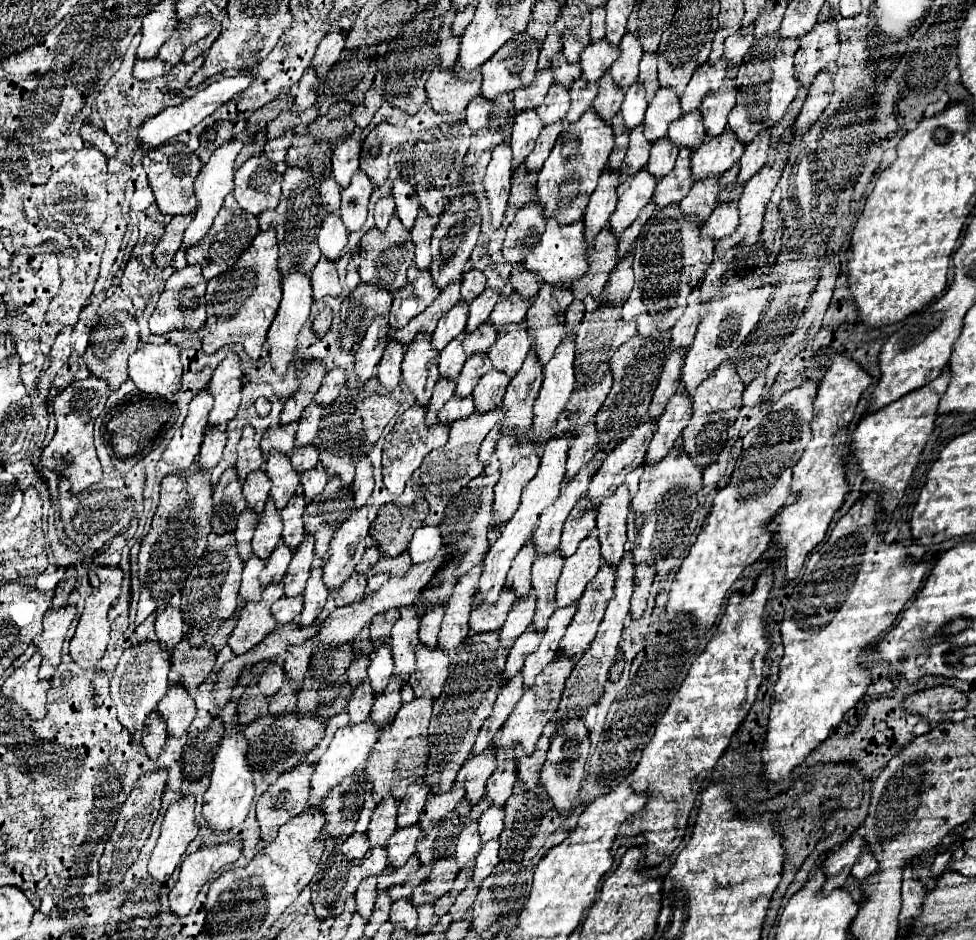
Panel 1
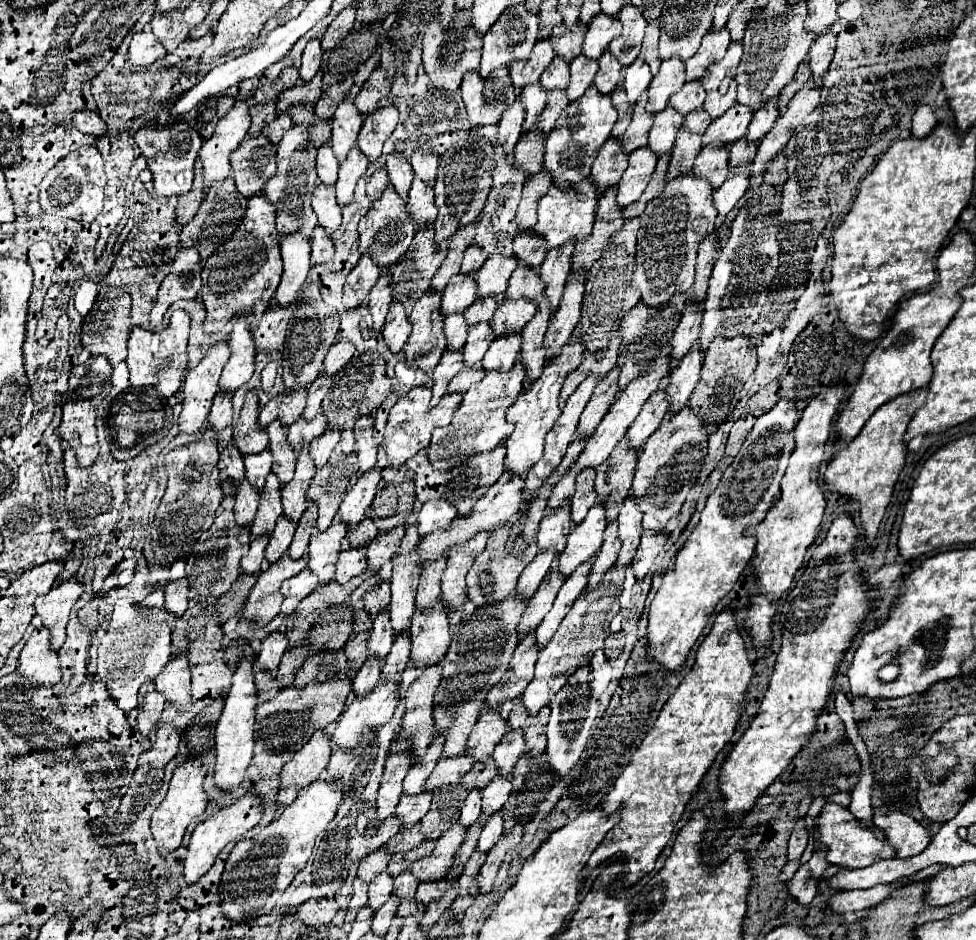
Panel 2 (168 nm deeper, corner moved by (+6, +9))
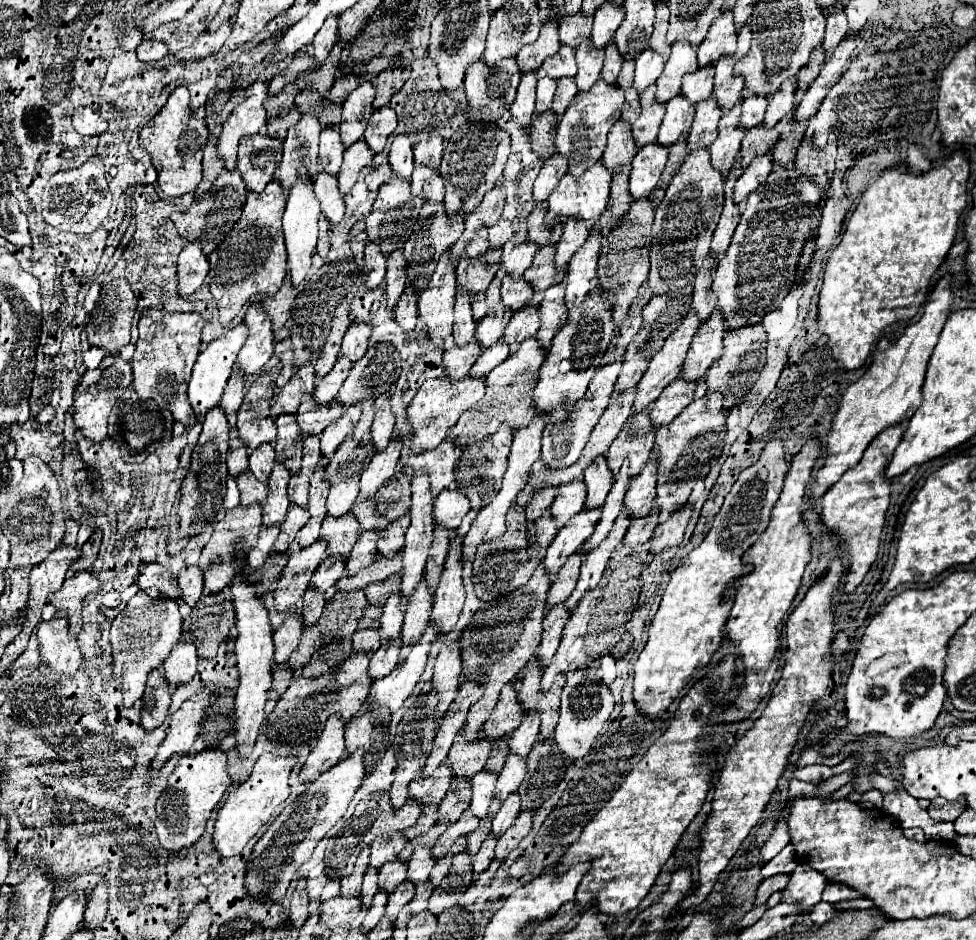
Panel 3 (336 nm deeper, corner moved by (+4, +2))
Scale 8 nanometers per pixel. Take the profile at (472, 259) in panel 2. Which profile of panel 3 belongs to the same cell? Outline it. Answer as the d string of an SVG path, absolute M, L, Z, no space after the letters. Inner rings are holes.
M486 226L474 234L474 238L468 242L466 246L466 256L468 258L480 258L484 256L484 252L488 250L488 232L486 232Z

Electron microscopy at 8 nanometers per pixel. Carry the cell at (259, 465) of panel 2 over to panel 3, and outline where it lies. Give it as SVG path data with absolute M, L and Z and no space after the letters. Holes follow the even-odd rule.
M262 444L260 448L252 450L250 452L250 472L260 480L260 482L266 482L272 468L274 468L274 448L272 444Z

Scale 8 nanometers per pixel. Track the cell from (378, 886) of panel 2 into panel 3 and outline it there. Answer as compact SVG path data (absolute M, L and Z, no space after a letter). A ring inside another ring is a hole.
M398 856L390 862L386 862L380 868L378 874L378 886L380 888L388 888L388 892L394 892L398 888L400 882L404 882L406 878L406 870L408 870L408 862L402 862Z

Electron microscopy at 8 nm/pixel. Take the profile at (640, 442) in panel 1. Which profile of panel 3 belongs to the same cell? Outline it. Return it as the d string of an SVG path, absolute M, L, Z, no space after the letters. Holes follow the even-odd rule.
M678 376L662 390L660 398L654 402L654 408L650 412L652 422L656 426L664 426L670 420L674 420L682 412L682 408L694 400L694 392L696 392L696 382Z

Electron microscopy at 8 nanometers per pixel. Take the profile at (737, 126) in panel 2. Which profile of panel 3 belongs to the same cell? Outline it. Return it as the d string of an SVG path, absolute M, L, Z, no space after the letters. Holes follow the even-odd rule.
M750 92L744 98L744 102L742 102L742 126L746 130L750 130L750 128L762 124L764 122L764 114L766 114L766 106L768 106L766 96Z

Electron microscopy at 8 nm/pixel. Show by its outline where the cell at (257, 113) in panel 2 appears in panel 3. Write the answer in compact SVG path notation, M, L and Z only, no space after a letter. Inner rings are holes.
M289 83L278 95L269 97L264 103L267 119L287 113L299 91L295 83Z

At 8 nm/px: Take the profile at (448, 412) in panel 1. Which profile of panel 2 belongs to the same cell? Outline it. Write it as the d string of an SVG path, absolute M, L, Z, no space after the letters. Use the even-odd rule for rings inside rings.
M472 365L470 369L462 367L456 377L448 383L448 393L466 393L474 383L478 383L484 377L484 371L480 365Z

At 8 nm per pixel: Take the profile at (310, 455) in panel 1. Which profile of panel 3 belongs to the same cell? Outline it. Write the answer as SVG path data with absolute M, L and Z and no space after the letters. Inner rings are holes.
M320 408L314 412L304 412L304 414L296 414L298 416L298 426L302 428L302 432L318 436L332 420L340 418L340 408Z

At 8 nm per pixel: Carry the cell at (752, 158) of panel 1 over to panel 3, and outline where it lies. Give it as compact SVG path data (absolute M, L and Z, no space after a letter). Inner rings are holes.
M788 78L784 80L784 84L780 84L780 88L770 96L770 104L766 110L766 118L762 122L762 126L766 128L774 128L784 116L788 116L794 110L794 92L798 88L798 80Z

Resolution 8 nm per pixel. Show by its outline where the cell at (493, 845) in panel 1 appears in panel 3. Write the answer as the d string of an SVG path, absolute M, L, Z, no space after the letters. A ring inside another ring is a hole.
M514 792L502 802L496 818L492 820L492 834L502 836L514 824L518 812L520 812L520 796L518 796L518 792Z

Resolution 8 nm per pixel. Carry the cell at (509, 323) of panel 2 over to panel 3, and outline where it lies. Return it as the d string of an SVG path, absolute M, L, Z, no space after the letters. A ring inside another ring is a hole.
M504 276L502 280L502 302L506 306L520 306L524 302L528 302L534 296L534 290L530 286L530 282L526 282L524 278L510 278Z

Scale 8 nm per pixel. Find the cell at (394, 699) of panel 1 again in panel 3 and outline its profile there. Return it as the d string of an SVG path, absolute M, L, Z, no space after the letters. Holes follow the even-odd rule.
M422 578L420 584L416 586L412 598L408 600L408 610L406 610L406 618L404 618L404 626L402 626L402 652L400 652L400 660L404 660L404 656L408 656L412 644L416 644L424 632L424 628L430 624L430 612L432 612L432 600L434 594L428 588L428 582Z

